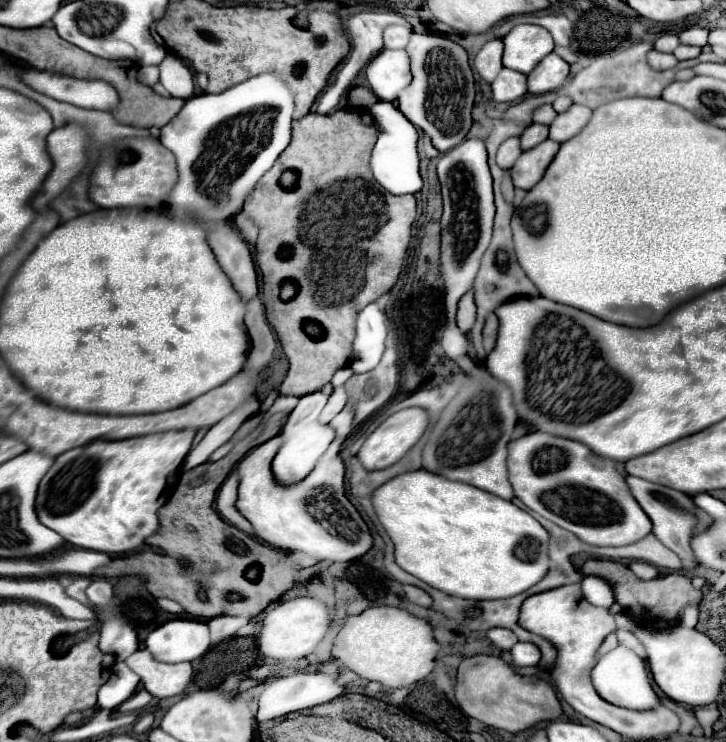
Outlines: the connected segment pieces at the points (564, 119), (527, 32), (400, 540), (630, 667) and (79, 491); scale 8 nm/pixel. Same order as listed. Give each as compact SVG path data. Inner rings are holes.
M574 104L568 112L558 114L558 118L550 124L550 138L556 142L566 142L572 136L576 136L592 118L592 110L588 106Z
M518 24L504 36L504 66L530 74L534 66L554 50L552 34L534 24Z
M428 470L406 472L382 484L372 494L372 504L396 546L398 566L446 594L470 600L510 598L538 584L550 570L548 530L532 514L510 500L502 500L500 496L470 484L452 482Z
M618 646L612 652L608 652L606 656L602 656L598 660L598 664L592 670L592 684L594 690L610 704L620 706L620 708L628 708L628 710L654 710L656 706L660 706L660 698L654 692L652 684L650 684L650 676L646 670L646 662L636 656L632 650Z
M172 430L162 434L148 434L128 440L96 440L88 446L60 454L54 466L40 482L36 512L44 526L58 532L68 544L106 554L126 554L144 544L158 528L158 498L166 488L170 472L178 472L184 458L192 450L196 430Z

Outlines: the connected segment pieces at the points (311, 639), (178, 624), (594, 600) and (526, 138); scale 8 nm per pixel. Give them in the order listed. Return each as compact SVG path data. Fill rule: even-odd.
M292 598L286 602L280 602L276 608L272 608L266 618L262 632L258 636L258 650L274 660L294 660L304 658L316 650L316 646L322 642L326 632L330 630L330 608L314 598Z
M170 620L148 634L146 648L160 662L192 662L210 648L210 632L200 620Z
M586 576L582 580L582 592L584 592L584 598L590 602L590 604L596 604L596 606L602 606L602 608L610 608L614 604L614 594L612 594L612 588L608 582L604 582L602 578L596 578L596 576Z
M532 124L524 130L524 134L520 136L522 142L522 150L530 150L534 146L538 146L540 142L544 142L548 138L548 126L544 124Z

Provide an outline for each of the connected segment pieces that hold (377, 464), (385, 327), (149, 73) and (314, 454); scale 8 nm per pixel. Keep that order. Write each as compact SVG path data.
M404 408L396 414L392 414L378 426L376 432L372 432L368 436L368 440L360 448L358 458L360 458L362 466L366 470L382 470L382 468L388 468L388 466L400 462L422 440L422 436L428 430L428 424L430 424L430 420L428 420L428 412L424 408Z
M378 302L366 306L358 314L356 322L356 342L354 352L356 360L350 362L352 372L370 372L382 360L386 350L386 338L392 328L392 322L386 314L386 308Z
M144 66L144 68L140 68L138 70L138 80L142 84L154 86L160 80L160 68L158 66Z
M312 392L312 394L302 396L298 406L290 412L288 422L284 424L282 434L280 434L284 438L284 444L272 462L274 478L282 486L292 486L292 484L302 482L316 468L318 460L336 438L336 432L332 426L324 426L318 422L318 414L322 412L322 406L326 406L326 402L328 402L328 396L324 392Z

